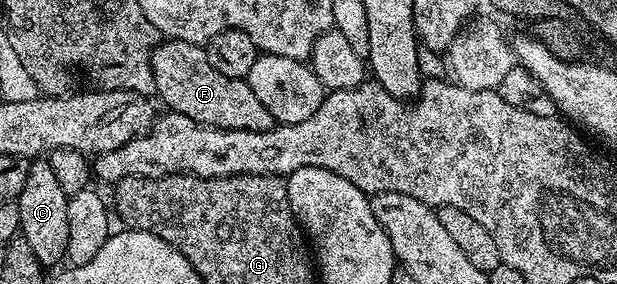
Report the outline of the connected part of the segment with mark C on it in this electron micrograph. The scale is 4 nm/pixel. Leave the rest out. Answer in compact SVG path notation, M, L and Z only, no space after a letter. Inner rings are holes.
M42 157L35 158L30 164L28 181L24 181L24 189L16 200L20 213L18 230L21 238L32 245L32 253L44 265L63 262L68 249L68 205L69 198L60 189L60 181L56 181L56 173L52 173L52 165Z

